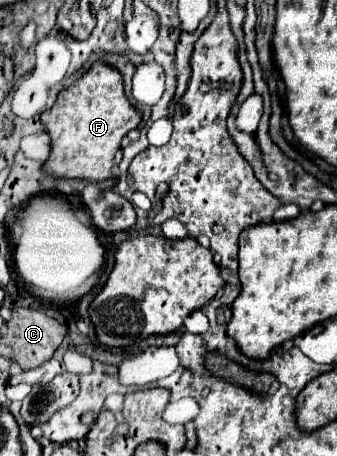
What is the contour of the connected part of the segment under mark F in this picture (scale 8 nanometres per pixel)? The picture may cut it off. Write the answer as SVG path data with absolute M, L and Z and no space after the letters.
M95 62L87 74L65 88L57 102L41 114L41 124L51 136L51 154L43 172L63 180L101 182L113 176L113 156L121 148L121 138L141 122L139 110L123 94L123 80L115 68Z

